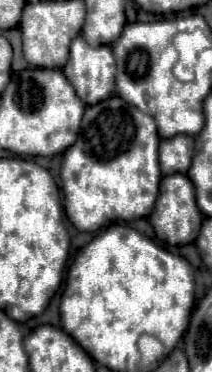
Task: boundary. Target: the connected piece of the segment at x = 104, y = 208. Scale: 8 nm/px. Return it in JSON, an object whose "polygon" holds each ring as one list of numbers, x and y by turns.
{"polygon":[[119,95,85,109,79,139,63,153,61,187,65,213,79,231,99,231,115,221,147,217,159,191,155,119,123,101]]}

